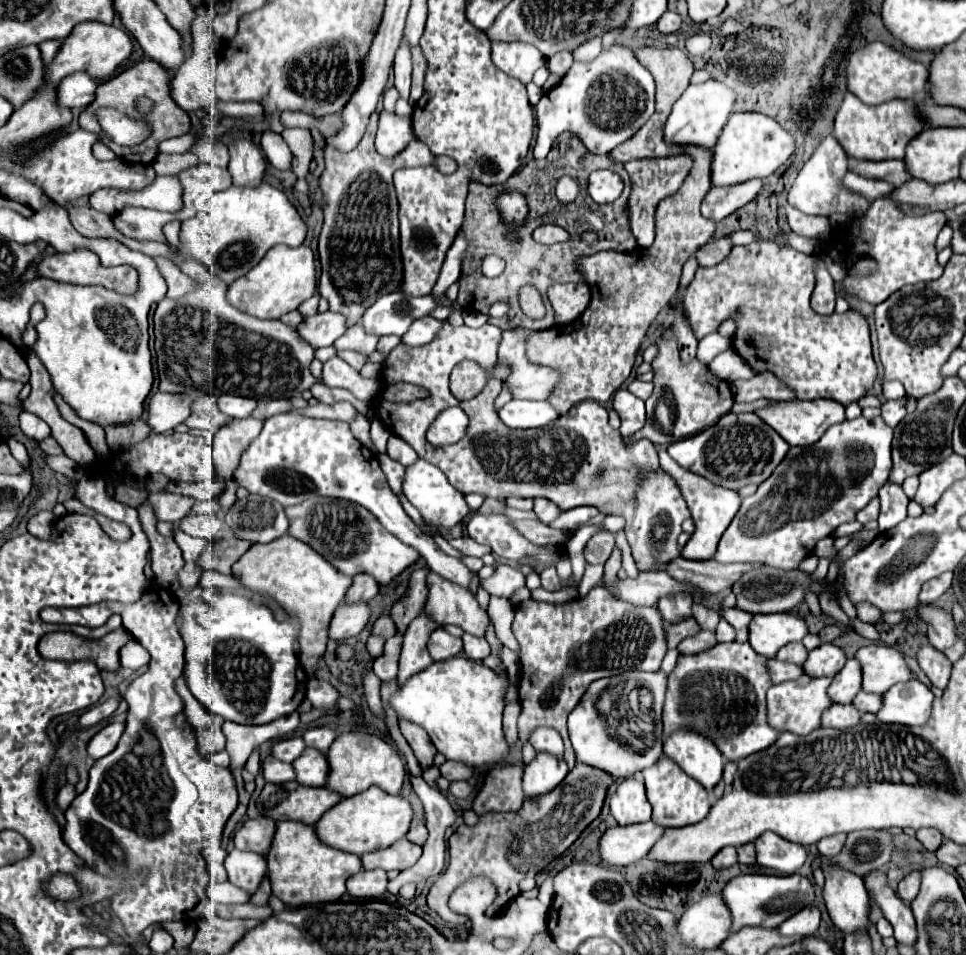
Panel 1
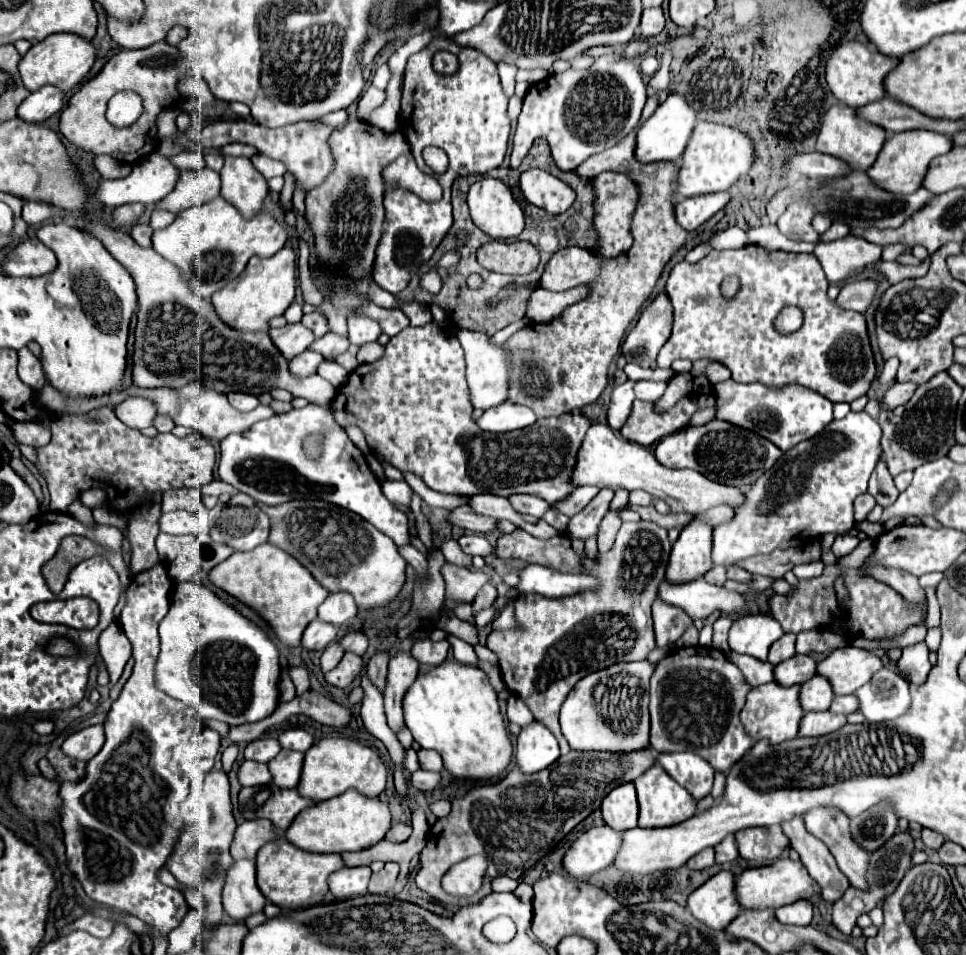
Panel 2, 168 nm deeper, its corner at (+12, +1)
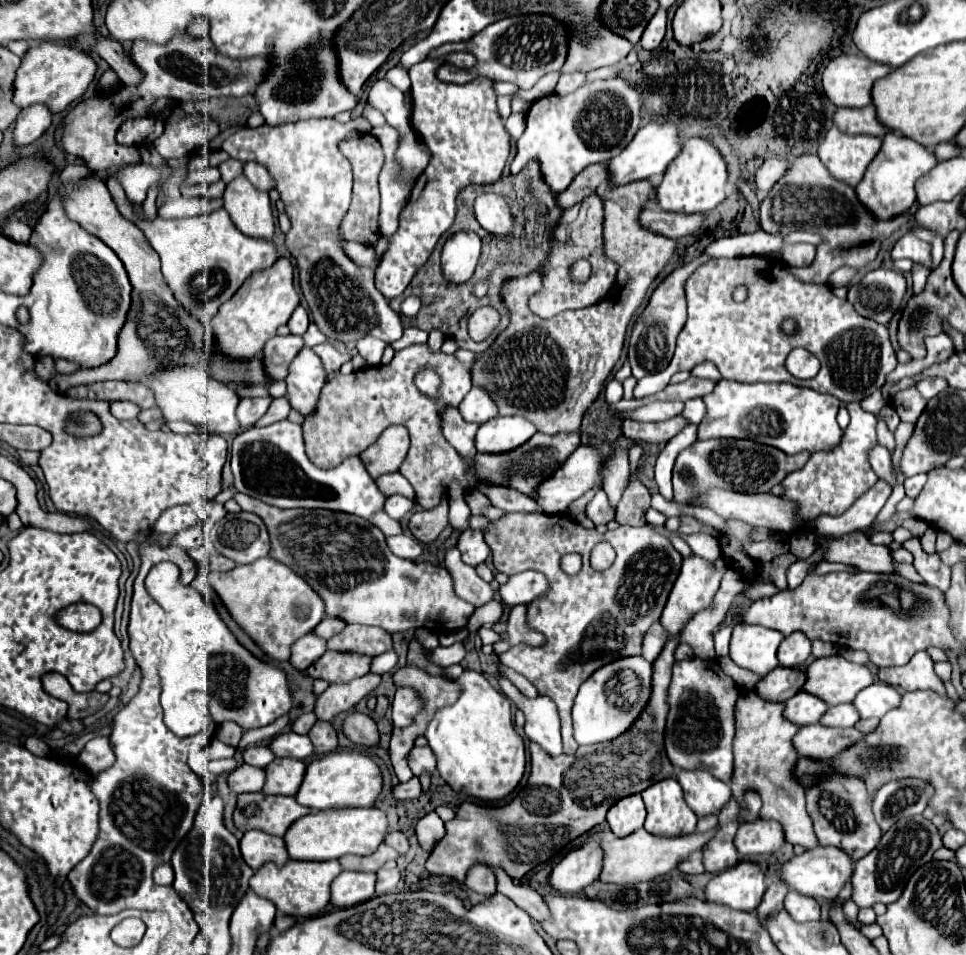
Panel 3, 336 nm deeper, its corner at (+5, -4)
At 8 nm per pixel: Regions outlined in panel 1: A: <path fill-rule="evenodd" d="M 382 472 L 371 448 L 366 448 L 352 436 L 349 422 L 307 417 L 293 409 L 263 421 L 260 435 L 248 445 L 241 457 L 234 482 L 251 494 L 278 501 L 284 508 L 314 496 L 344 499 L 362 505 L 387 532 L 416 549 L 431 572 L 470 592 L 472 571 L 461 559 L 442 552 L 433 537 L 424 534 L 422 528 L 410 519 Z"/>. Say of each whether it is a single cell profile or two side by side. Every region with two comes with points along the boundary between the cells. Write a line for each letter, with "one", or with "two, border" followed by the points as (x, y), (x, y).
A: one

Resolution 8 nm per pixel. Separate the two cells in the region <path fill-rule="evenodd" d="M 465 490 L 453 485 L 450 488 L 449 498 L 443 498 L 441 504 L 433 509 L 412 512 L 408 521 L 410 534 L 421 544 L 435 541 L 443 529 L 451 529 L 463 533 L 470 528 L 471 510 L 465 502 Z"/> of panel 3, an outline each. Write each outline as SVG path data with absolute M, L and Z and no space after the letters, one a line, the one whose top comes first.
M453 485L450 488L450 496L447 498L449 504L449 529L463 533L470 528L471 510L465 502L465 490L460 486Z
M446 498L441 500L441 504L433 509L423 510L420 512L412 512L410 520L408 521L408 528L410 534L417 538L421 544L428 546L427 543L435 541L437 535L449 529L449 504Z

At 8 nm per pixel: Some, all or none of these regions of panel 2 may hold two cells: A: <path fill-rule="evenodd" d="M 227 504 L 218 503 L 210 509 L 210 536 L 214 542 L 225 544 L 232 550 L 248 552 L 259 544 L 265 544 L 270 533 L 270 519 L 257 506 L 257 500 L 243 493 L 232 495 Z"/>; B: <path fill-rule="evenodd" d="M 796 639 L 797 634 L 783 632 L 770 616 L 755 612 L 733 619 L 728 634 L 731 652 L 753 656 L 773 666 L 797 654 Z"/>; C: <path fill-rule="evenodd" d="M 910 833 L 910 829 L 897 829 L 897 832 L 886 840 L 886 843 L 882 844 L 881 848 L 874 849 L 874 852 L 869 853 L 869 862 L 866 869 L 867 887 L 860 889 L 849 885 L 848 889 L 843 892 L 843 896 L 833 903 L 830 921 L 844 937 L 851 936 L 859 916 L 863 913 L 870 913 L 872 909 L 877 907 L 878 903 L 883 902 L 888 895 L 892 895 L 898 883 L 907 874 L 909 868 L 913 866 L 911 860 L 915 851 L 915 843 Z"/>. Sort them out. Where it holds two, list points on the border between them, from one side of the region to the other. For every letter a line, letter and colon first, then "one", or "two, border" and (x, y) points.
A: one
B: two, border (784, 632), (768, 648), (767, 660)
C: one

